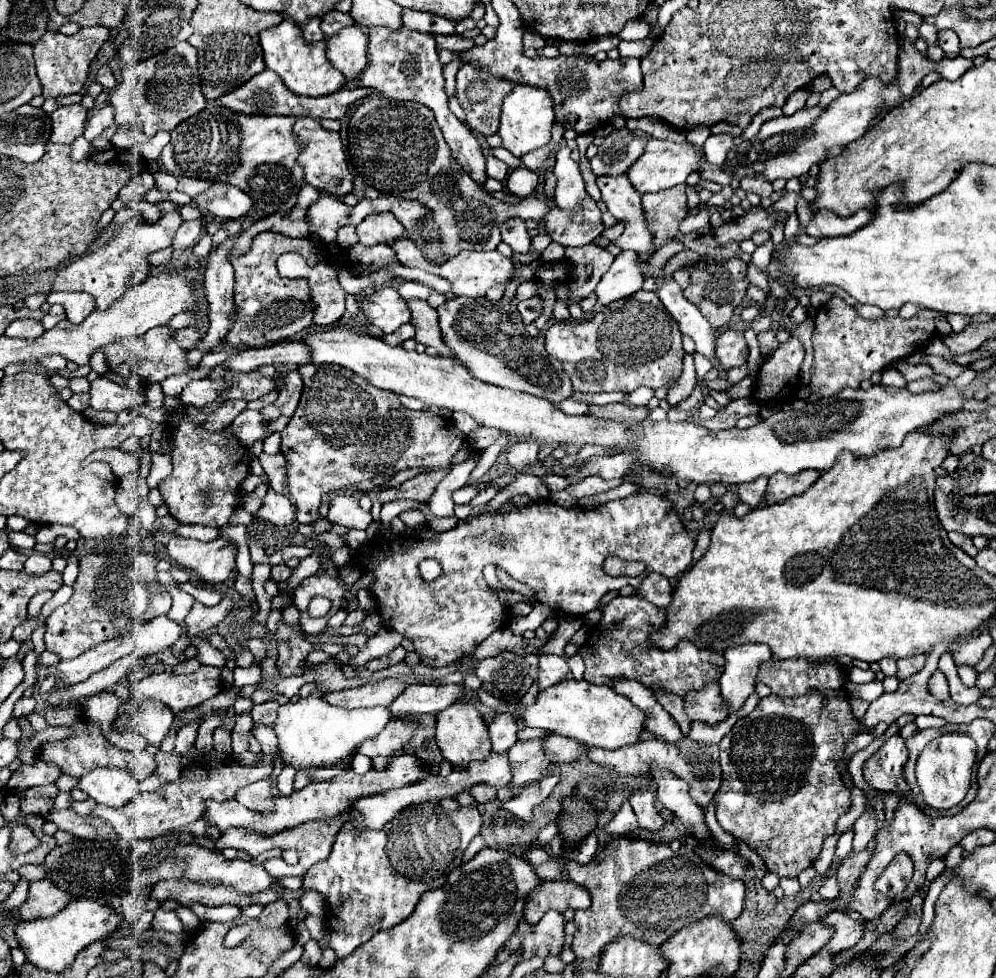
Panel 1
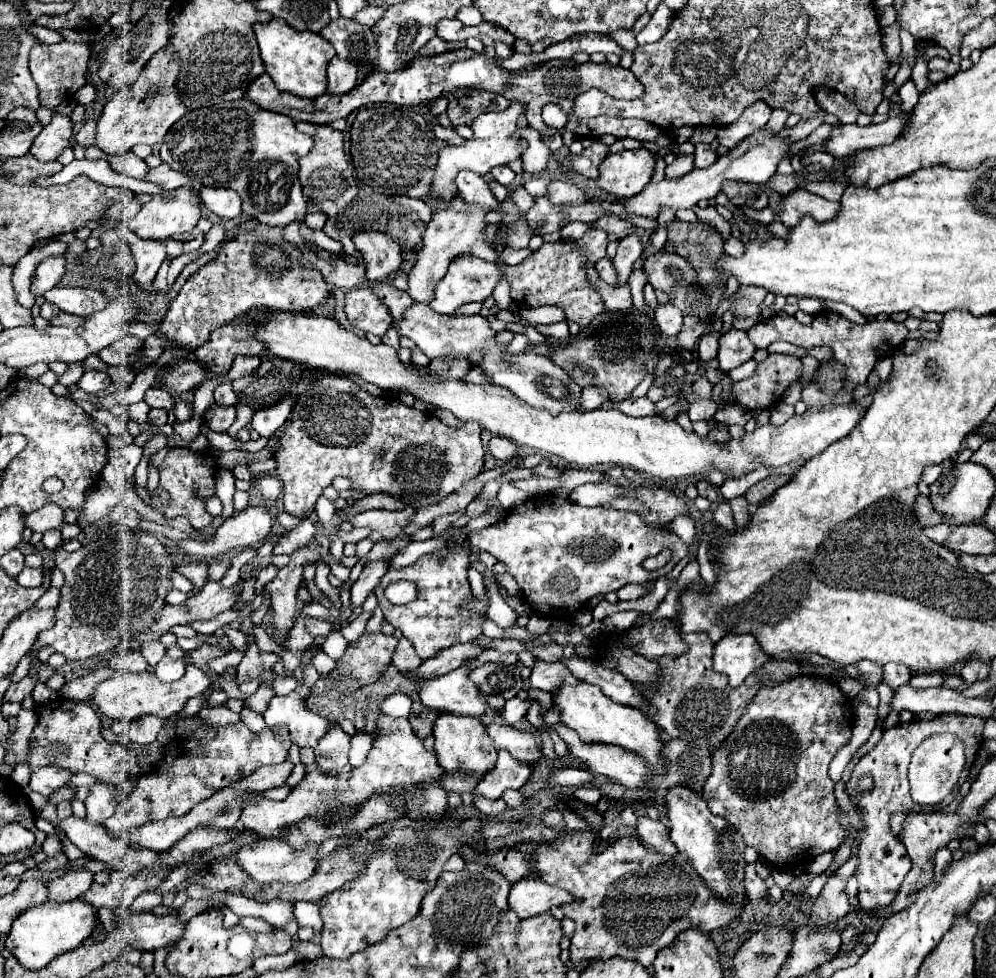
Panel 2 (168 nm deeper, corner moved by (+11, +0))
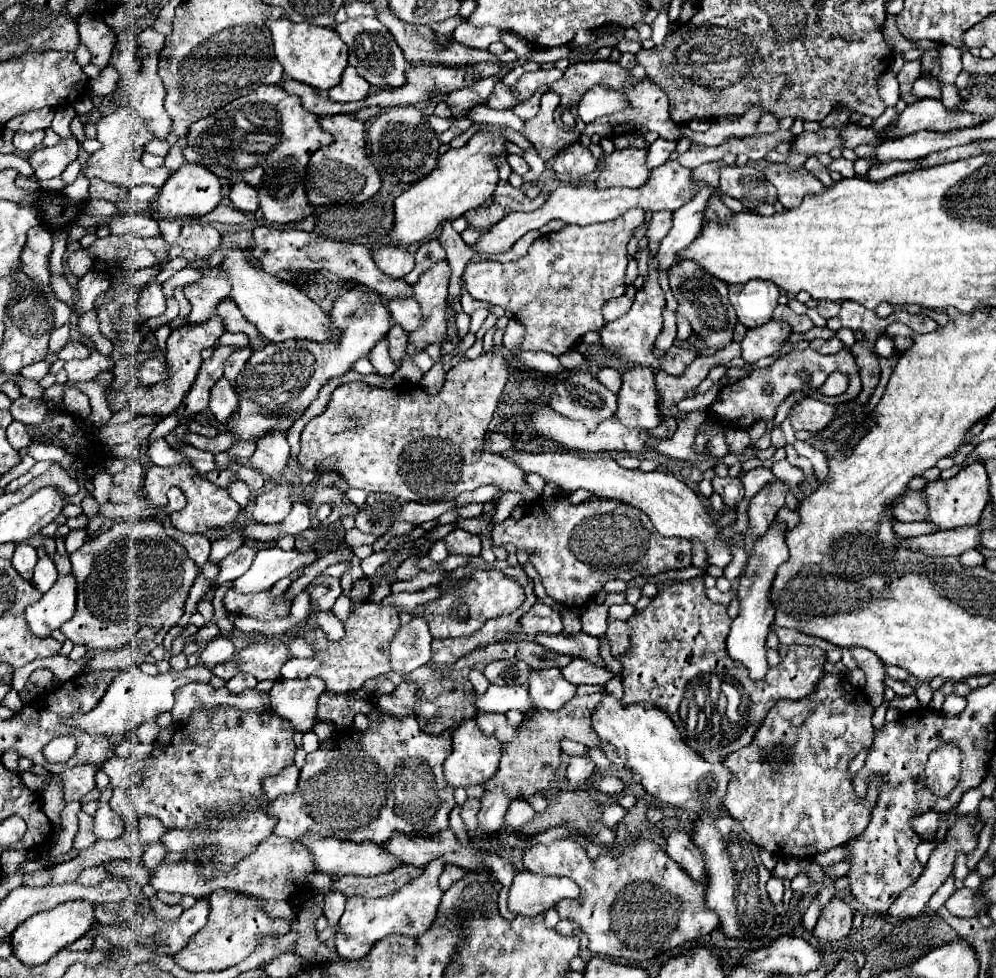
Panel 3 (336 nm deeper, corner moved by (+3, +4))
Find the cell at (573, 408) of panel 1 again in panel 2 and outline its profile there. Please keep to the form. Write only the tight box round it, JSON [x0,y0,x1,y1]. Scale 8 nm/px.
[581,386,609,410]

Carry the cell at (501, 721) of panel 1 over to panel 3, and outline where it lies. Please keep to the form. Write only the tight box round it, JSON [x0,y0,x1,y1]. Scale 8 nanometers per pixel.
[529,668,575,710]

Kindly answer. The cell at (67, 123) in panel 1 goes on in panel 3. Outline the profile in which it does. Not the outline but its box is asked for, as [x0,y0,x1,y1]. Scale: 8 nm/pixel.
[29,136,79,180]

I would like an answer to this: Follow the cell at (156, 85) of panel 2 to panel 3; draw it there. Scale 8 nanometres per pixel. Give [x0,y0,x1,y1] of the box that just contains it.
[87,106,173,188]

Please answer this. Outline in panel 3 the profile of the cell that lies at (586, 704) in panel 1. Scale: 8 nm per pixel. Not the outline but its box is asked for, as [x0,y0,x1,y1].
[591,692,733,816]

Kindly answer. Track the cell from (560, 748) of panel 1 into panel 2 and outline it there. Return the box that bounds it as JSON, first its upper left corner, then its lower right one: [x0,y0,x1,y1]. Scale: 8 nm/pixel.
[485,722,543,762]

